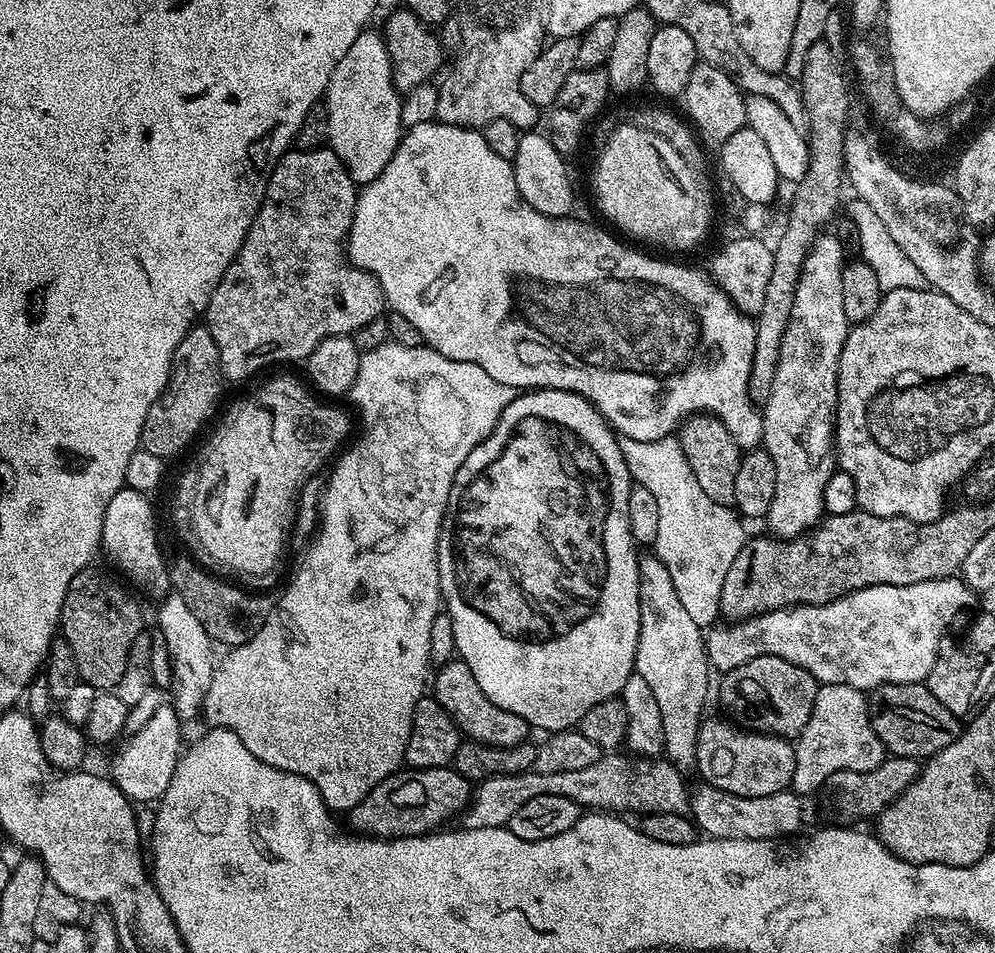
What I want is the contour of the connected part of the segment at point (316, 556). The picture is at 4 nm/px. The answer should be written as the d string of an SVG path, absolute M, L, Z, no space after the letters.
M389 342L363 353L350 400L360 407L364 433L340 461L335 461L336 469L324 492L324 521L320 524L320 533L317 534L312 549L305 554L304 561L297 566L292 581L285 586L280 600L278 596L278 606L273 607L258 634L254 634L254 638L250 638L245 644L235 645L229 651L232 653L221 664L219 661L215 665L210 690L204 699L203 719L208 719L207 723L211 727L228 728L238 734L238 738L242 738L246 750L250 750L254 758L283 772L293 772L306 778L319 790L329 809L347 810L361 804L375 784L381 784L404 764L404 751L410 738L414 706L418 706L420 697L425 695L426 685L430 680L430 622L434 622L434 618L442 610L436 551L452 483L462 462L466 462L470 450L474 450L474 446L481 444L492 433L502 410L506 410L513 395L513 388L502 382L494 382L494 378L490 378L490 374L486 374L482 366L451 360L427 346L402 346Z

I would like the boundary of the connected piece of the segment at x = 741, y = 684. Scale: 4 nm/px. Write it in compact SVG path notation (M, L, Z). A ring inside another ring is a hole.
M750 658L750 662L742 662L742 666L723 673L722 680L728 691L729 706L745 720L743 723L749 729L770 736L795 738L806 722L810 722L818 682L805 668L786 662L786 658Z

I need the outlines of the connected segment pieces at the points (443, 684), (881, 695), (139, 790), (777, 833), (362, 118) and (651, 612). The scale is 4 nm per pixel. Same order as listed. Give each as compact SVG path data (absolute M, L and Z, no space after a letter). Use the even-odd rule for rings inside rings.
M453 658L447 664L439 665L435 669L430 692L469 740L477 740L499 748L509 748L515 744L523 744L529 739L530 725L522 718L518 718L518 714L510 714L510 710L494 706L494 702L490 702L486 694L482 694L482 686L478 686L474 674L470 674L470 666L466 666L464 660Z
M927 683L880 684L870 692L870 715L874 734L884 743L885 753L894 756L909 756L917 762L927 761L960 737L961 717L950 714L934 694L930 694Z
M165 702L158 706L154 718L150 718L142 730L131 733L119 745L120 753L112 760L110 779L120 787L124 796L137 805L148 804L151 800L152 803L158 802L166 794L166 786L170 786L170 778L174 778L176 764L182 755L180 727L180 715L174 711L171 703Z
M706 783L690 796L690 816L697 829L705 837L713 840L766 840L775 842L781 838L799 833L803 824L808 824L816 816L813 797L791 790L770 794L766 798L742 798L726 794Z
M372 31L360 32L350 50L342 54L342 62L334 66L334 74L330 74L328 91L322 100L328 109L327 147L344 161L350 178L358 186L374 182L374 178L386 170L386 162L394 158L394 150L399 146L402 135L402 96L392 81L388 47L384 44L383 35Z
M654 554L648 556L641 555L640 562L640 637L638 638L638 650L636 651L636 666L634 672L646 678L647 685L650 686L651 693L654 694L655 701L661 708L662 730L664 731L664 747L663 755L672 765L681 770L688 770L696 763L696 739L700 733L700 726L705 719L704 703L708 700L708 672L710 673L710 665L708 662L708 649L706 647L705 633L698 626L698 622L694 622L690 618L690 613L682 607L682 601L678 599L678 590L674 590L674 578L670 578L670 570L666 570L666 566Z

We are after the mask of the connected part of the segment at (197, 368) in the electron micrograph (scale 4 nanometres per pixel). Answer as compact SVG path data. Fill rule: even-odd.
M207 326L189 328L172 355L168 384L146 414L140 435L140 448L165 458L178 455L211 418L212 411L220 400L220 380L222 381L220 355L210 330Z

